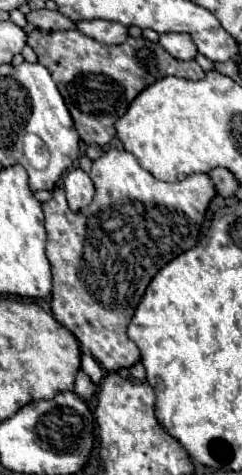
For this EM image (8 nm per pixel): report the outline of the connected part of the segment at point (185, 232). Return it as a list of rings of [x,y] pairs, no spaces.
[[[107,149],[93,161],[91,179],[95,183],[95,197],[91,205],[79,213],[67,207],[64,191],[53,189],[53,199],[43,203],[45,229],[47,229],[47,257],[53,267],[51,309],[59,323],[63,323],[89,351],[105,371],[117,371],[141,361],[139,347],[127,337],[127,325],[139,305],[149,281],[177,255],[197,245],[201,223],[209,201],[215,195],[209,175],[189,175],[183,181],[167,183],[155,179],[145,171],[137,159],[125,149]]]

